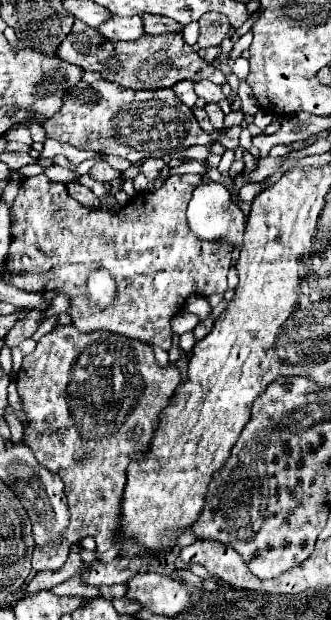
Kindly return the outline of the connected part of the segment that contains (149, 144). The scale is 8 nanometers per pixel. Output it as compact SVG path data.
M97 80L97 82L79 82L77 86L73 86L73 90L69 90L69 94L65 94L65 102L61 106L61 110L53 116L53 118L45 118L45 122L39 122L45 132L47 138L59 140L59 142L67 142L77 150L95 150L101 154L115 154L121 158L127 158L129 162L139 162L143 158L161 158L165 154L175 154L181 152L193 144L207 144L209 136L207 132L201 130L201 126L197 124L193 110L189 106L185 106L171 88L163 88L163 90L127 90L121 88L117 84L111 84L107 80Z

